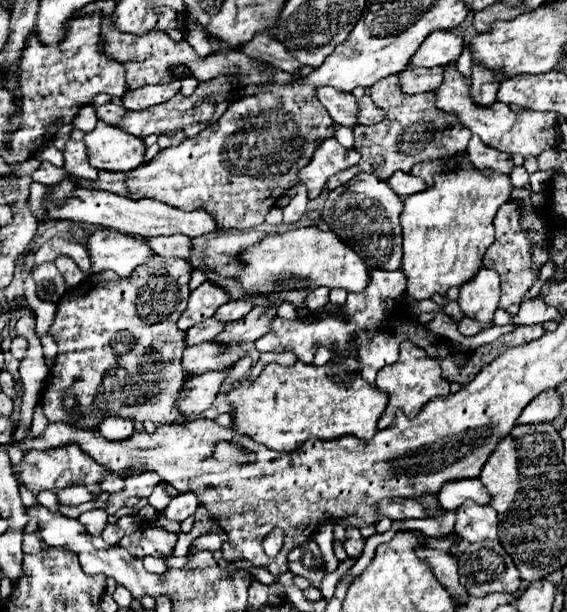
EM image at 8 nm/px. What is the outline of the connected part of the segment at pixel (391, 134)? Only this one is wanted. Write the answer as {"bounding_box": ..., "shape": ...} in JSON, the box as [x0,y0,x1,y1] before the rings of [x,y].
{"bounding_box":[327,74,471,190],"shape":[[[391,74],[383,80],[379,80],[377,84],[373,84],[369,88],[369,94],[375,104],[379,104],[387,110],[387,116],[375,126],[355,126],[353,128],[355,148],[361,152],[361,160],[359,160],[359,164],[331,176],[327,180],[329,190],[343,186],[359,172],[369,172],[369,174],[385,180],[397,170],[409,172],[413,168],[413,164],[417,164],[417,162],[447,158],[451,154],[463,152],[467,148],[471,132],[459,124],[457,116],[451,116],[449,112],[439,112],[439,108],[435,108],[435,92],[407,96],[405,92],[399,90],[399,78],[395,74]]]}

